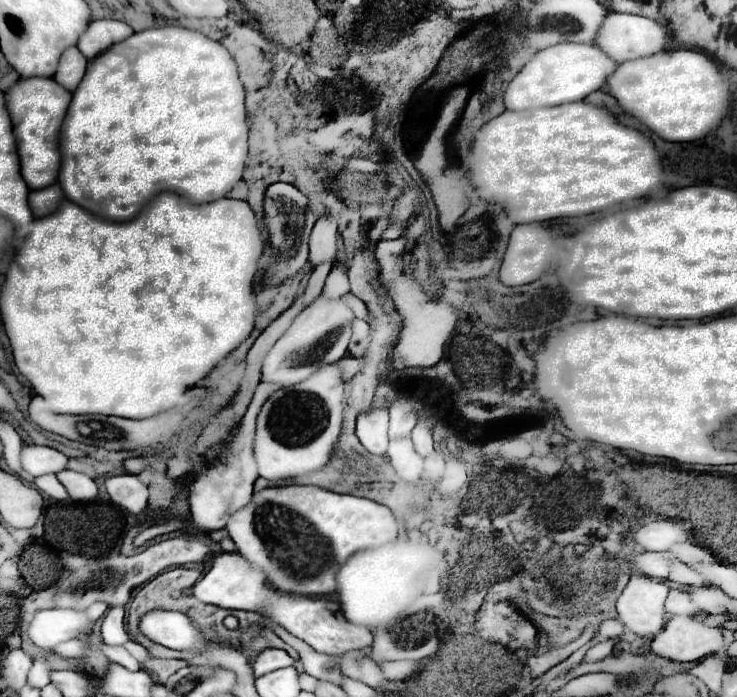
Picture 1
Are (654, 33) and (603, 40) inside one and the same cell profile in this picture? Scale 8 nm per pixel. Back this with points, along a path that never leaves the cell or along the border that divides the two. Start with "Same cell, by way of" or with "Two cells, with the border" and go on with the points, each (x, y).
Same cell, by way of (629, 38)

